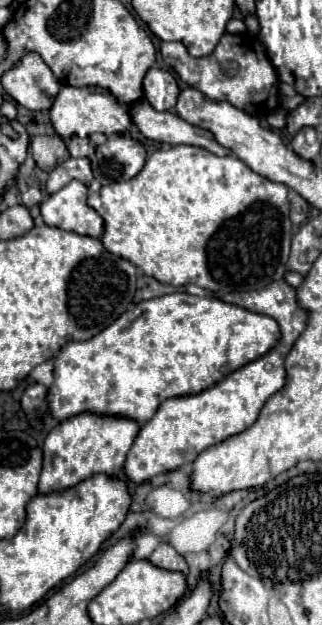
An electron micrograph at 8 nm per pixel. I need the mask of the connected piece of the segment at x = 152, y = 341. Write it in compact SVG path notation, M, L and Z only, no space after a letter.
M185 291L141 301L133 311L125 311L115 323L89 341L69 341L55 357L55 383L47 393L47 405L53 417L67 419L83 411L101 415L119 415L147 423L167 397L199 393L221 381L231 371L269 353L281 339L273 317L253 313L245 307L227 303L215 295L189 295Z

